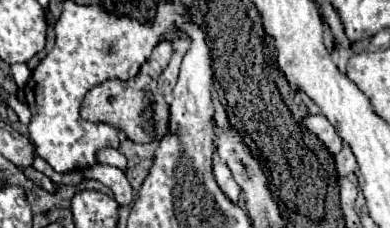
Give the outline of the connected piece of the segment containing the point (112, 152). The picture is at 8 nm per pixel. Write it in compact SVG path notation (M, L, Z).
M102 149L102 151L98 151L98 159L106 161L108 165L118 167L118 169L122 169L122 171L128 169L128 161L126 161L126 157L124 157L120 151L116 151L116 149Z

